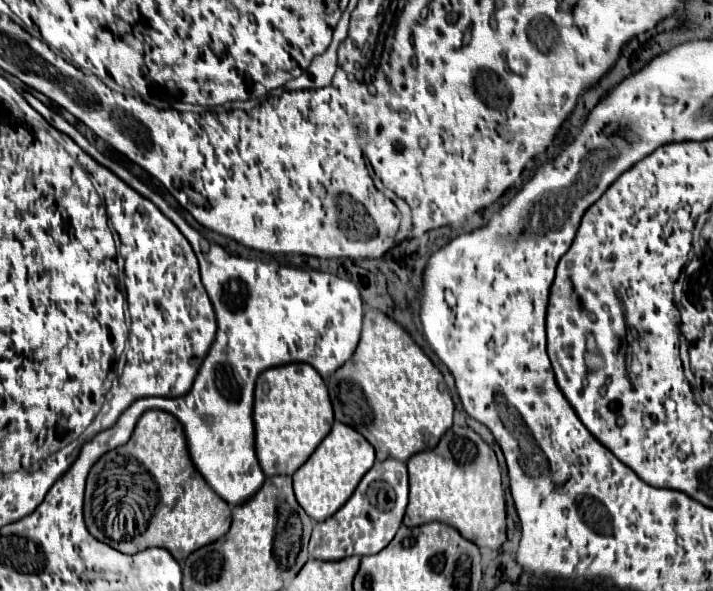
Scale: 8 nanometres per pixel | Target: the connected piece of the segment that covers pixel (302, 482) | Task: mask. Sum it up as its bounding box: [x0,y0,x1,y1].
[294,421,374,521]

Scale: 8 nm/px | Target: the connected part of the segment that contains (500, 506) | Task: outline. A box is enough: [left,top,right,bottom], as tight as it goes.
[404,425,506,547]

